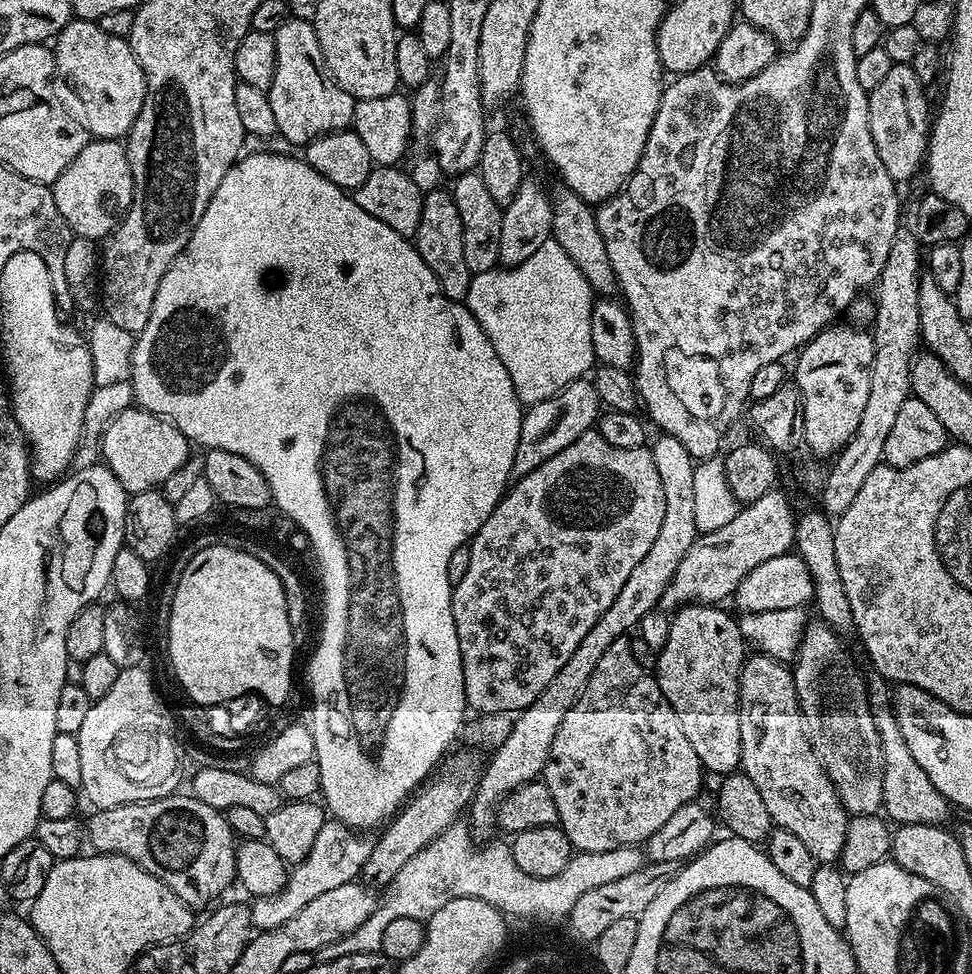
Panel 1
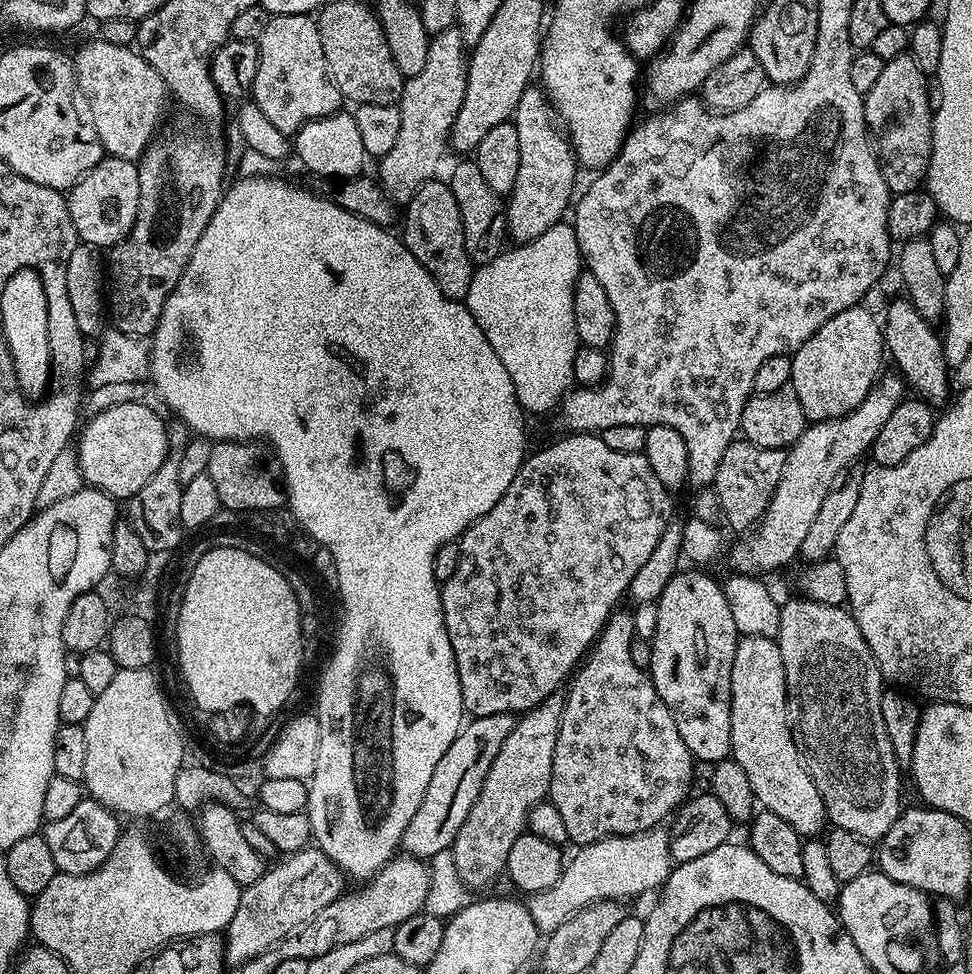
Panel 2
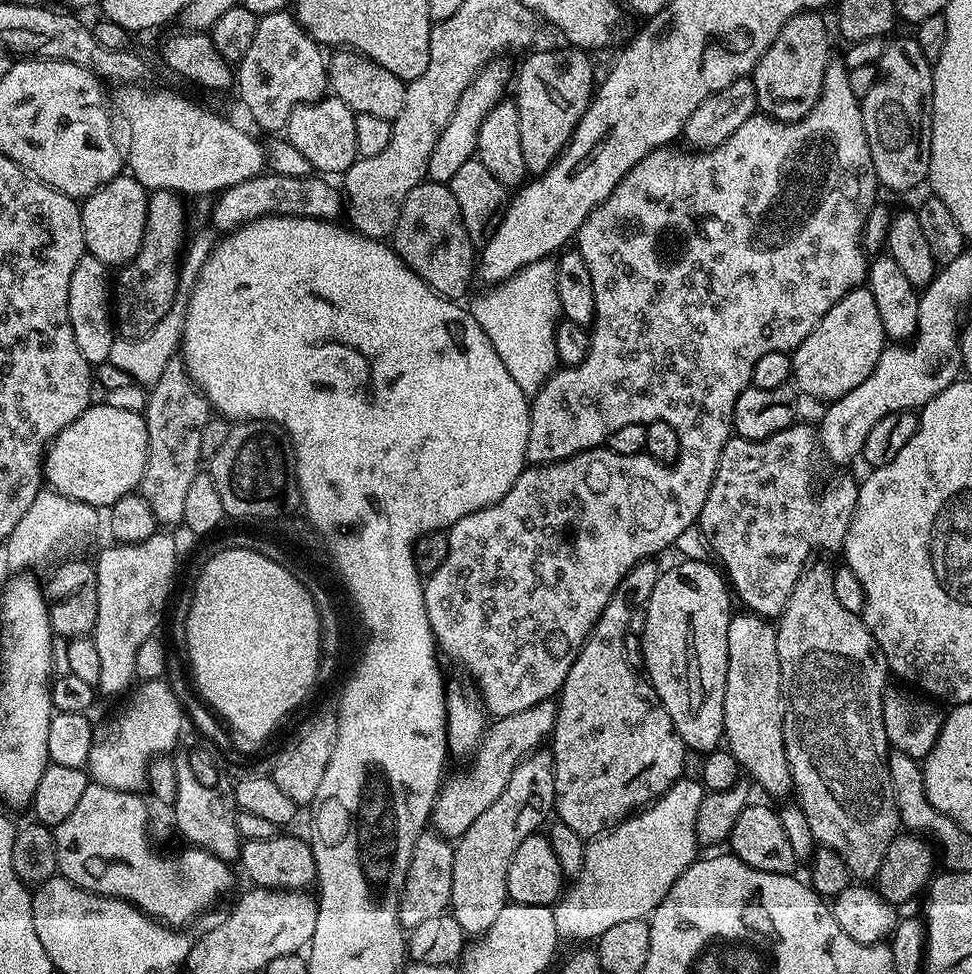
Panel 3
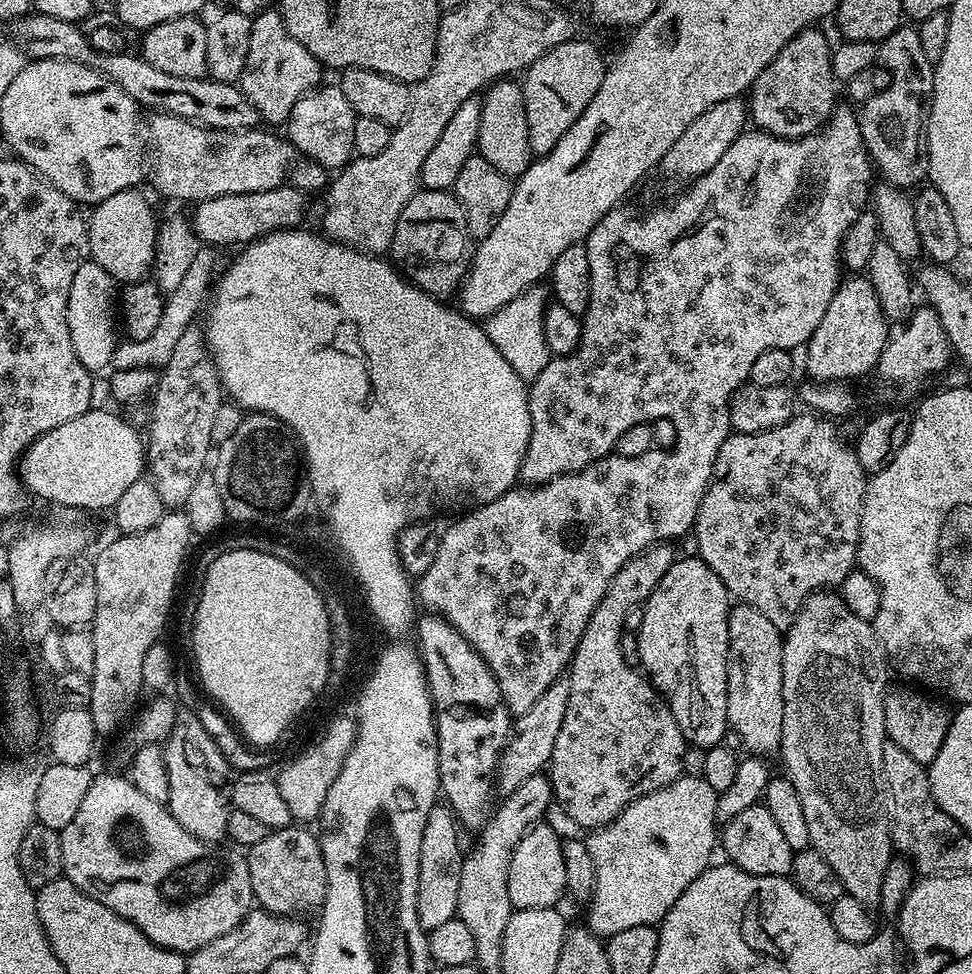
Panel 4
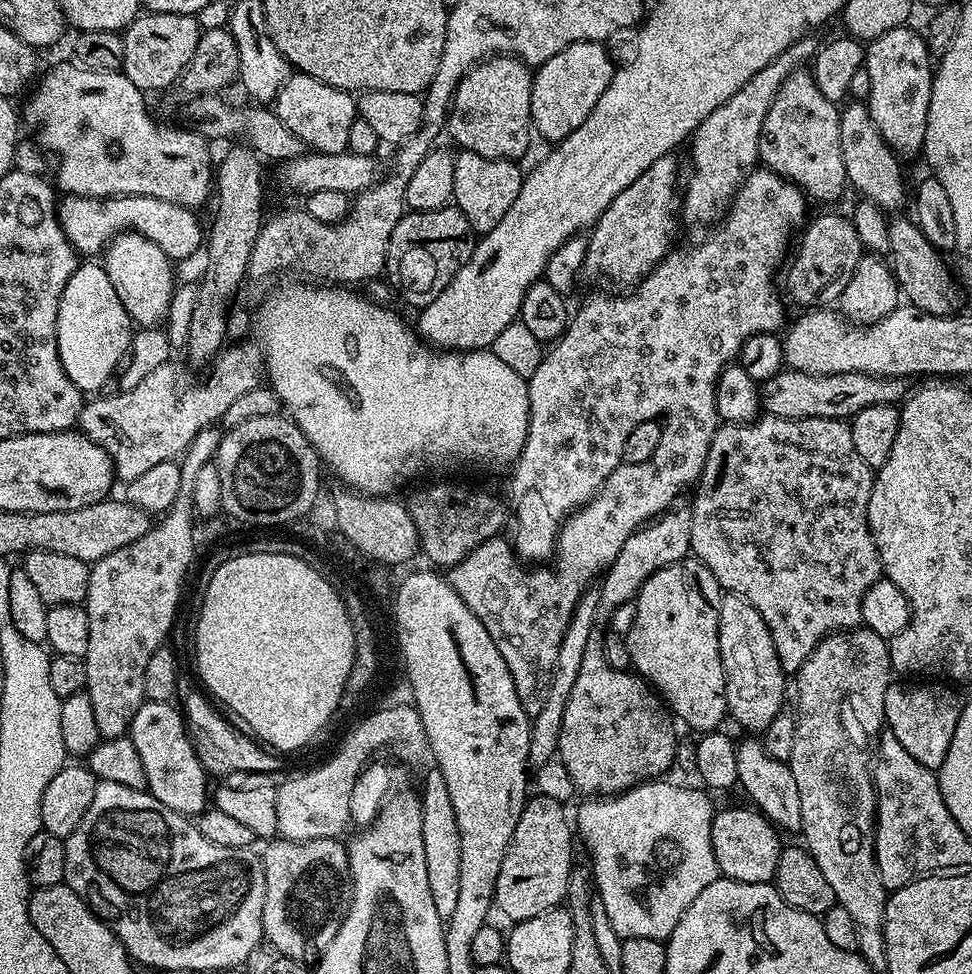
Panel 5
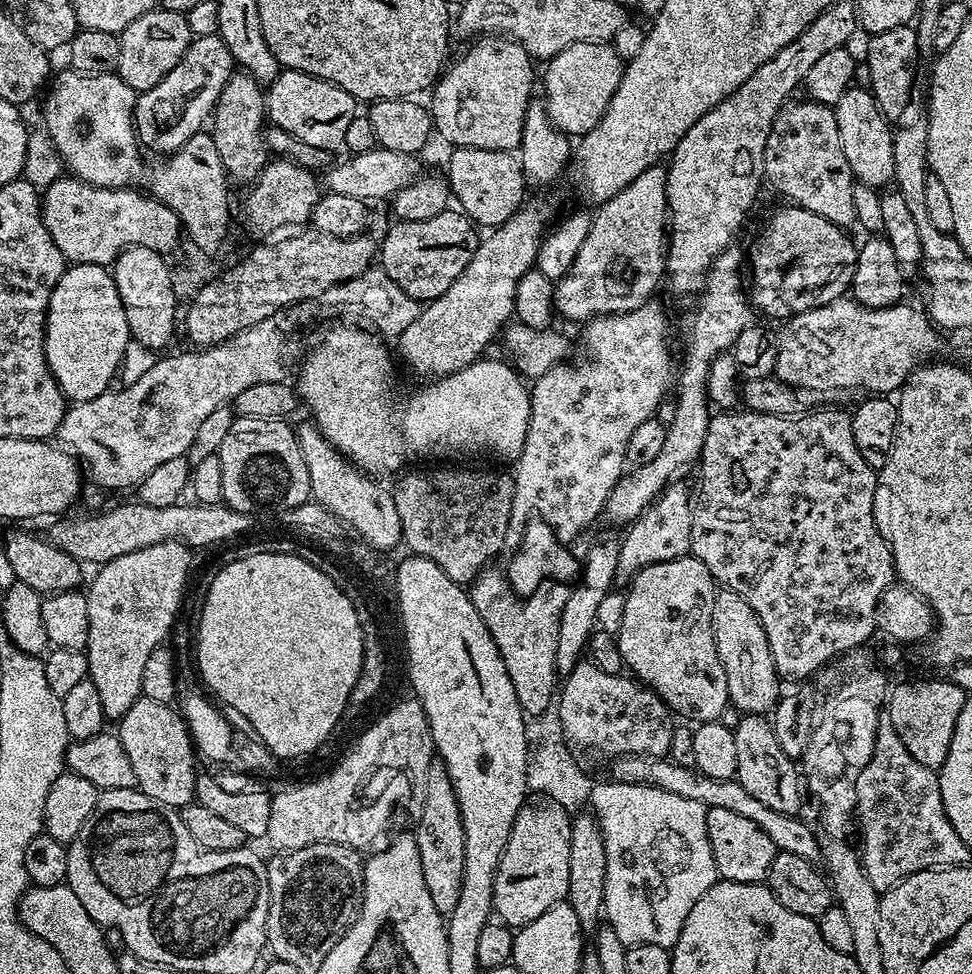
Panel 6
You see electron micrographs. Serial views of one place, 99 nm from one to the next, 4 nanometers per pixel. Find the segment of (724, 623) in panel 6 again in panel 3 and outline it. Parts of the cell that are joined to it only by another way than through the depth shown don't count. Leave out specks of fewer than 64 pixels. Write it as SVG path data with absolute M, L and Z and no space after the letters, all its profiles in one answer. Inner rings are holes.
M755 614L733 615L728 631L728 673L724 695L724 740L727 751L772 796L792 792L794 783L788 758L784 755L784 687L780 681L776 628L765 617Z

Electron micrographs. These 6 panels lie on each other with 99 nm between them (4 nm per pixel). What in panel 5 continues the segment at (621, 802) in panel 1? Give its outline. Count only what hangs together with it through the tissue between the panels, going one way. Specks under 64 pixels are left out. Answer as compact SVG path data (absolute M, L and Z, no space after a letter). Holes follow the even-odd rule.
M677 507L656 517L655 520L639 528L618 550L618 558L603 573L599 581L600 608L620 608L624 603L635 601L640 587L658 570L670 566L674 562L685 559L689 555L692 539L692 514L687 507ZM677 511L677 512L676 512ZM604 580L604 581L603 581ZM594 630L584 647L582 666L578 670L569 701L566 702L558 749L558 760L565 768L569 785L575 791L577 788L584 798L611 798L638 784L663 777L676 756L673 713L647 680L611 665L605 652L605 641L599 634L599 631Z

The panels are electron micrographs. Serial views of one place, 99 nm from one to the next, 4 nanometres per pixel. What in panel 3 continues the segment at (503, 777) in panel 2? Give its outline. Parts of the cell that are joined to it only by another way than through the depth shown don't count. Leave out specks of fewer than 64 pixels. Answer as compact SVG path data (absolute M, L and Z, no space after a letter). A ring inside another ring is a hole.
M548 750L540 751L525 755L525 760L516 769L509 771L504 792L455 841L452 849L454 882L450 912L465 933L484 933L504 909L504 905L509 903L508 871L514 850L518 850L526 838L537 835L540 816L551 813L556 807L556 773L552 770L552 753Z

